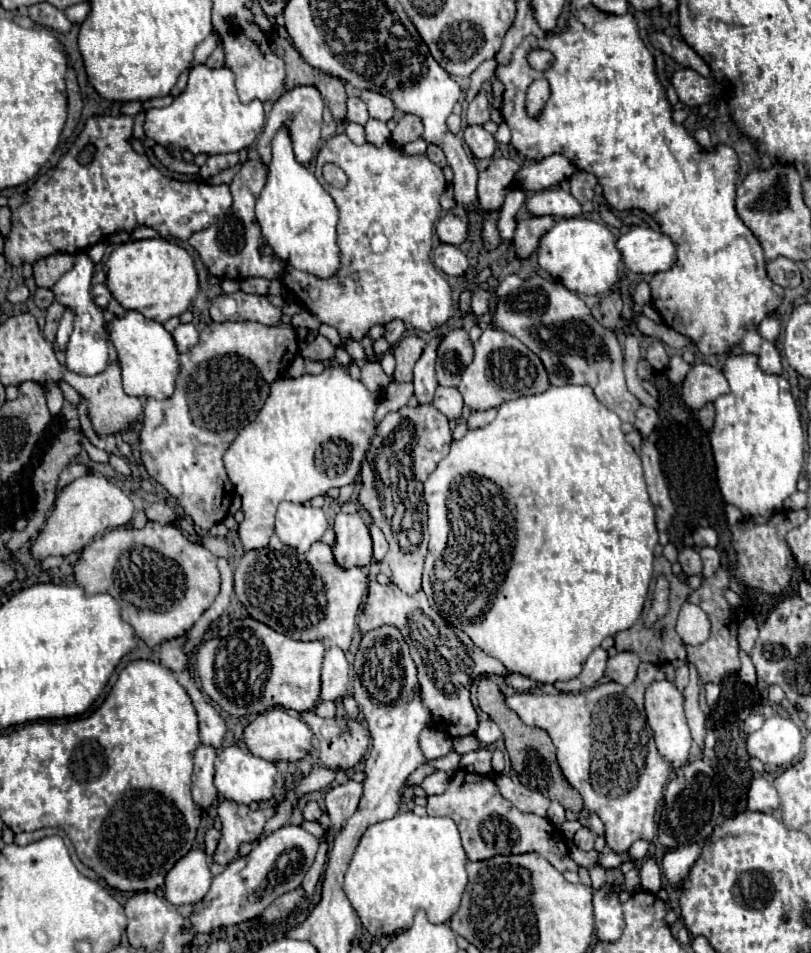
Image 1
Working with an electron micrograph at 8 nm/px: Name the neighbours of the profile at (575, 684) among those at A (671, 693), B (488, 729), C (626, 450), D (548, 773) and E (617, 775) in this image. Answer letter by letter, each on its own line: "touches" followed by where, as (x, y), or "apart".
A: apart
B: apart
C: touches (579, 672)
D: apart
E: touches (577, 692)

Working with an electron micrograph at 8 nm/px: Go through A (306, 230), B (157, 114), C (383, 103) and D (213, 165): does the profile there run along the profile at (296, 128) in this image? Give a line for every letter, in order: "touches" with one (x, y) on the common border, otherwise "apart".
A: touches (291, 147)
B: touches (262, 127)
C: apart
D: apart

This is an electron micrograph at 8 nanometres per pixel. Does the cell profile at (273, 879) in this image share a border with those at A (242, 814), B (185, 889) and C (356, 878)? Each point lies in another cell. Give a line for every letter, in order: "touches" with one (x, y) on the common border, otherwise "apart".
A: touches (231, 860)
B: touches (205, 894)
C: apart

